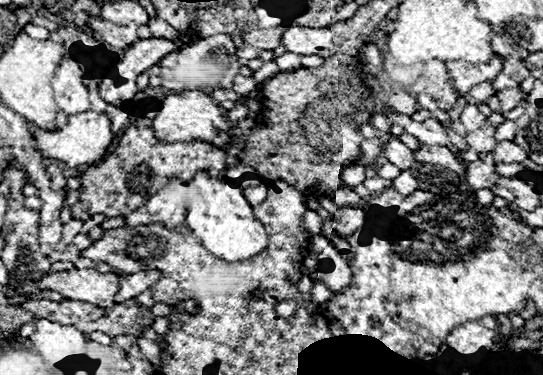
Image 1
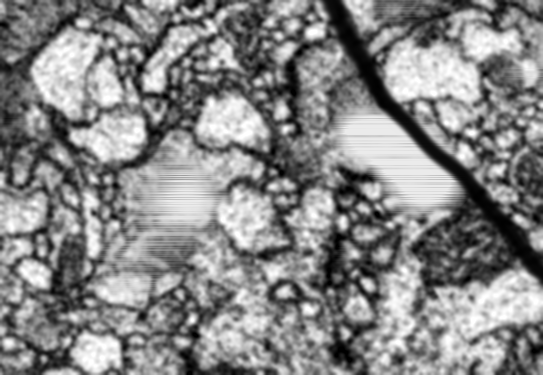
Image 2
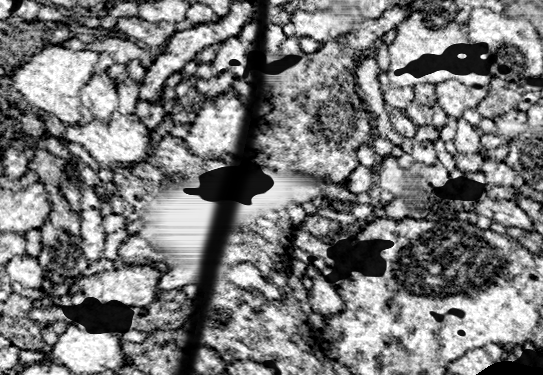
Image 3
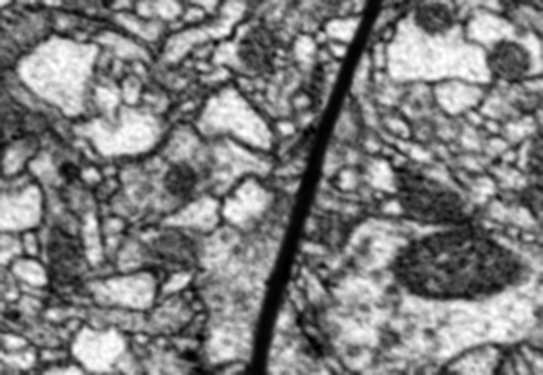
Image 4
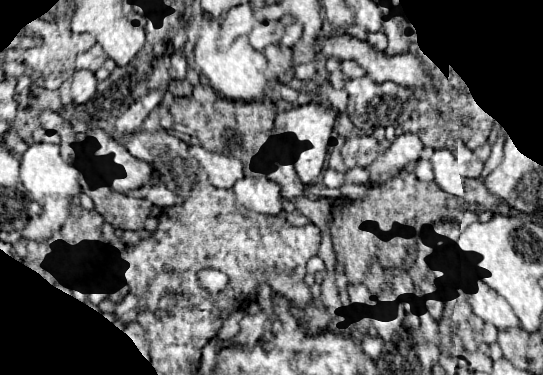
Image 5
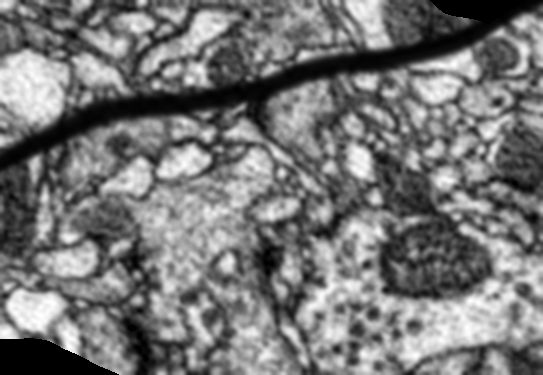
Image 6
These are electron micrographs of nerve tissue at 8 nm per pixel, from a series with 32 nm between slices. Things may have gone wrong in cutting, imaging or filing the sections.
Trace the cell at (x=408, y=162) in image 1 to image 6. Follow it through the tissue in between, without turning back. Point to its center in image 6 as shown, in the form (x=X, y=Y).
(x=358, y=159)

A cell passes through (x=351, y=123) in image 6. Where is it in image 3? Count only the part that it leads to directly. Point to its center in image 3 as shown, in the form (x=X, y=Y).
(x=383, y=146)

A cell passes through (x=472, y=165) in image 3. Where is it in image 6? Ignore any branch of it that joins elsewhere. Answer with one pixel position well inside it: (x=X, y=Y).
(x=436, y=149)

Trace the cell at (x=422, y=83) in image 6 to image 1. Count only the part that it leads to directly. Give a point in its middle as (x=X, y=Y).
(x=464, y=76)

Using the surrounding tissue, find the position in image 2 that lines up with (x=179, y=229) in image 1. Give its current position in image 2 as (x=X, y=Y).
(x=207, y=229)

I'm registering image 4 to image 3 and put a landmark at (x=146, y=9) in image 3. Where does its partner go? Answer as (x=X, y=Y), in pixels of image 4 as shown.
(x=141, y=7)

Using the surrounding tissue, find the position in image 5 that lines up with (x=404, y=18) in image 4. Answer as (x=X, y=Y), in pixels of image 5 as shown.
(x=506, y=220)

